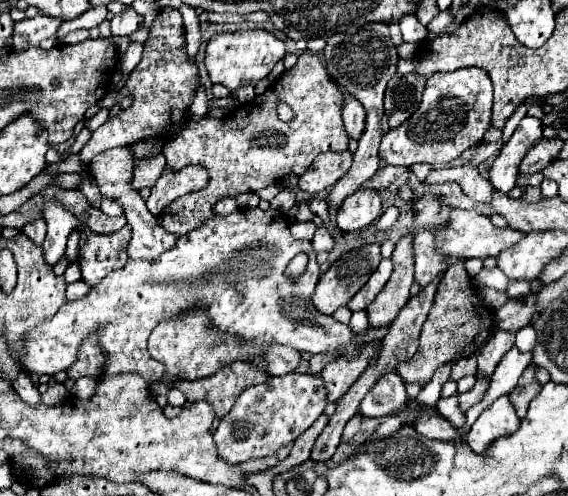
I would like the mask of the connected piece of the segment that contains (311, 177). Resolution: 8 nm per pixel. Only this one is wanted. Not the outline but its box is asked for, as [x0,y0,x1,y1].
[299,151,353,193]

